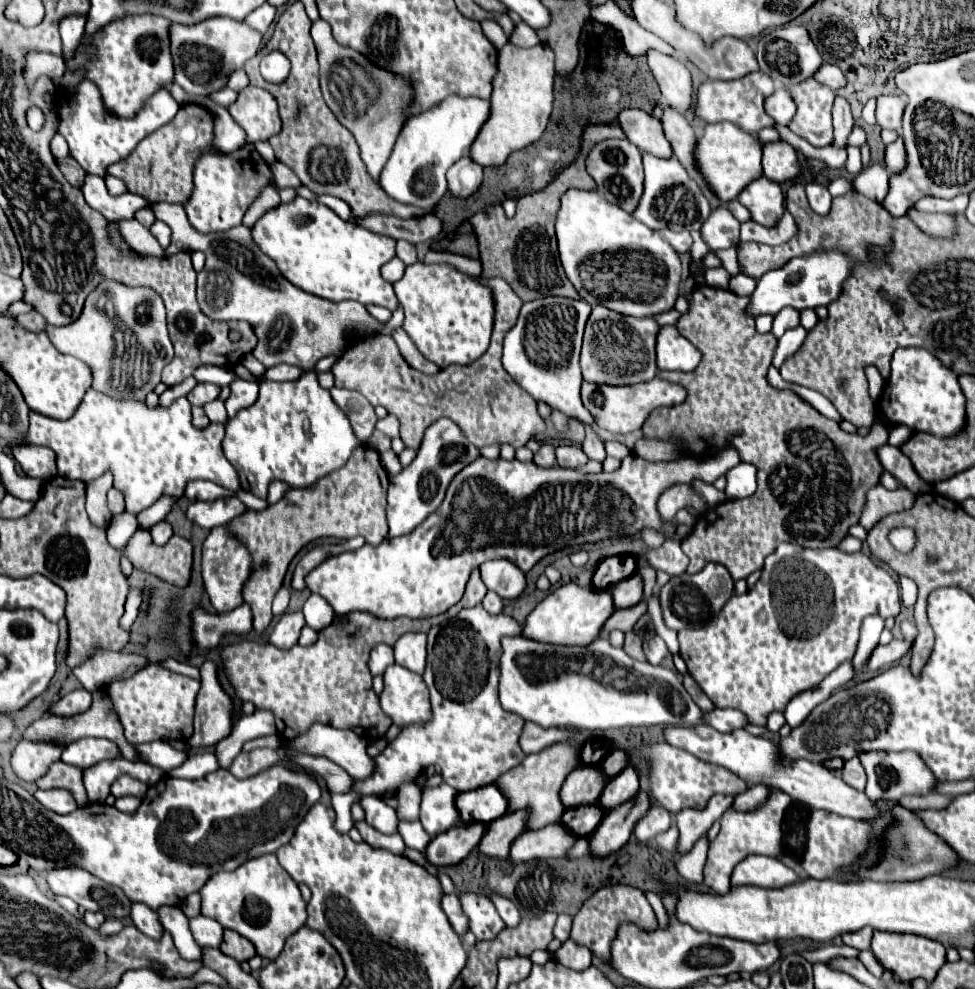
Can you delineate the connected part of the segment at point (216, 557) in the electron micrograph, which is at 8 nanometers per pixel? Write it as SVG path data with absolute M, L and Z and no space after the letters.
M226 526L214 528L210 532L210 536L206 538L204 548L202 548L202 578L204 578L204 586L210 596L210 602L218 614L232 612L234 608L238 608L244 602L240 590L250 574L250 566L252 566L250 560L252 558L248 554L248 550L234 536L228 534Z

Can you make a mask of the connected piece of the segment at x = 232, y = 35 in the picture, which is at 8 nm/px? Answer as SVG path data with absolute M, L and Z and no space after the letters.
M208 18L194 26L170 24L170 52L174 60L174 82L190 96L206 96L226 86L228 76L240 70L248 58L258 52L262 36L244 22L228 18Z

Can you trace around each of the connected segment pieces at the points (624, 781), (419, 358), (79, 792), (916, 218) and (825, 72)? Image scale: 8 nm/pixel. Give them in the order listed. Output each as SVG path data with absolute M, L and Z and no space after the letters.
M624 768L620 772L620 776L614 776L612 780L608 780L608 784L602 790L596 804L602 810L610 812L616 806L624 804L626 800L630 800L632 796L636 796L636 794L638 794L638 772L634 768Z
M399 327L394 331L393 338L395 339L402 356L404 356L404 359L410 364L410 366L418 368L420 372L424 372L424 374L427 375L436 374L436 372L440 370L436 364L432 364L428 358L424 358L424 356L418 352L418 348L402 327Z
M62 760L54 762L48 772L36 780L38 788L40 790L50 790L50 788L66 788L74 794L78 806L84 806L88 804L88 798L86 798L86 790L84 790L84 770L78 768L78 766L68 766L64 764Z
M908 210L908 216L912 218L912 222L916 226L920 226L928 236L936 236L936 238L942 238L946 240L948 236L952 238L954 236L954 228L952 222L956 222L950 214L922 214L922 212L916 212L916 210Z
M822 64L814 76L820 84L832 88L832 90L838 90L842 86L846 86L846 76L842 74L842 70L836 66L836 64Z

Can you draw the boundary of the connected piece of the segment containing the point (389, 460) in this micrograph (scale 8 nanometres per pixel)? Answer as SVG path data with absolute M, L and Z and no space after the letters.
M392 450L380 453L380 461L389 476L394 476L402 470L398 455L394 454Z

